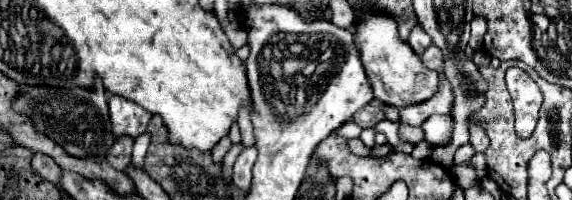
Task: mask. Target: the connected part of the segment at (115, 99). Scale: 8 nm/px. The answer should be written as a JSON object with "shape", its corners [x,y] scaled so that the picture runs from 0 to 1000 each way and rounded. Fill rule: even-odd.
{"shape":[[[196,475],[189,495],[192,525],[192,605],[196,605],[196,655],[203,685],[210,675],[227,675],[241,685],[245,665],[255,655],[255,625],[266,585],[252,535],[241,515],[231,515],[210,475]]]}

